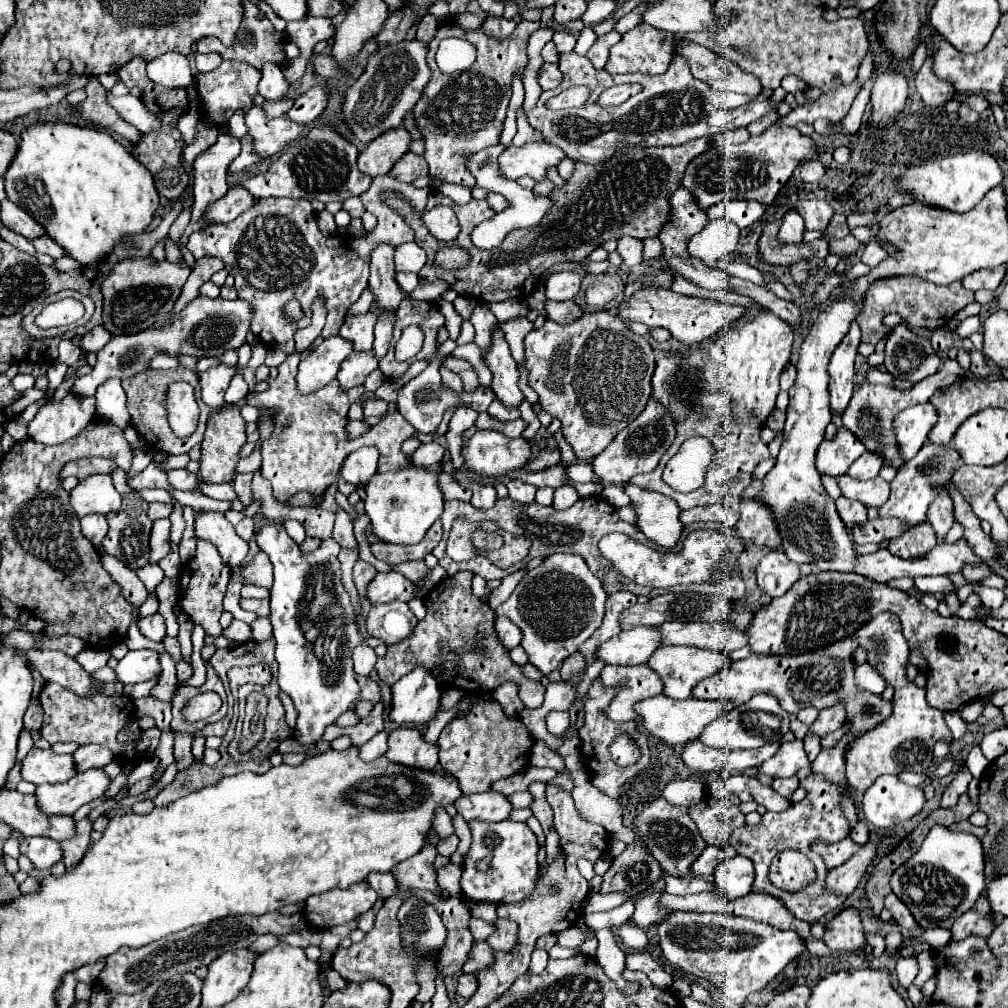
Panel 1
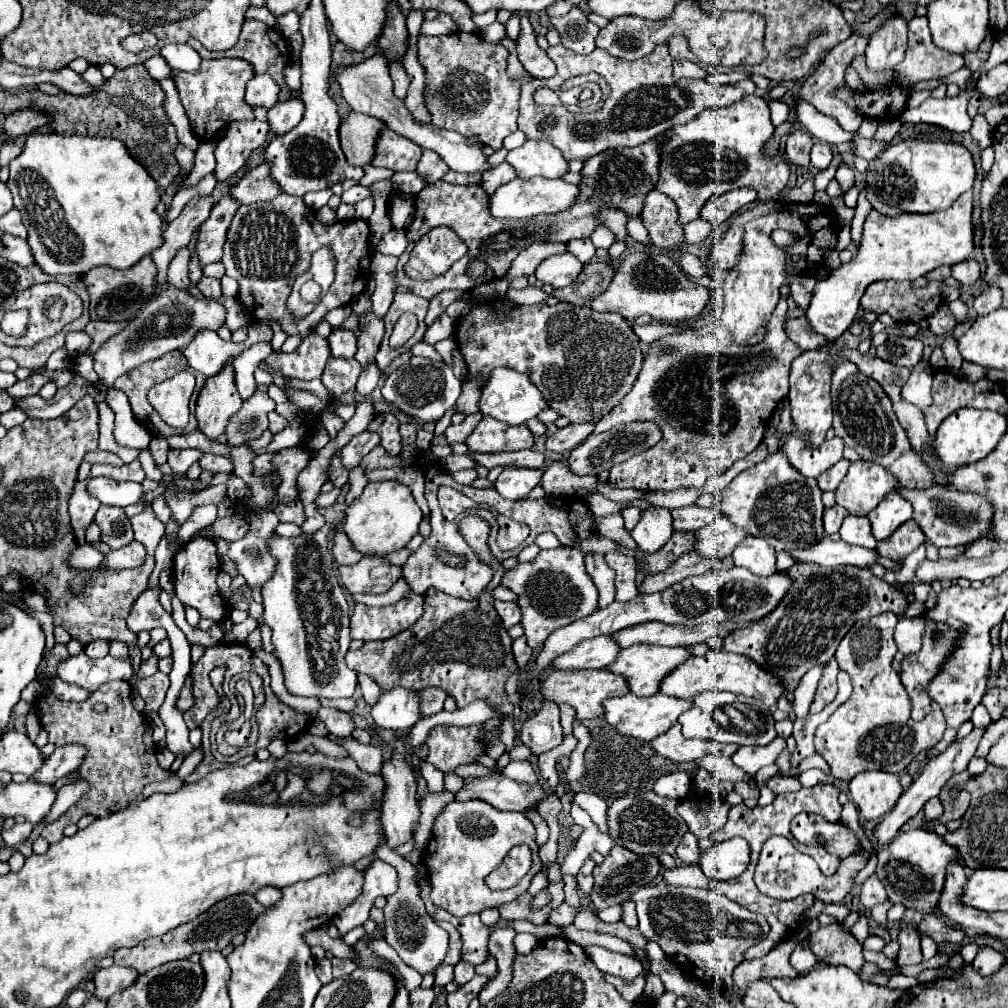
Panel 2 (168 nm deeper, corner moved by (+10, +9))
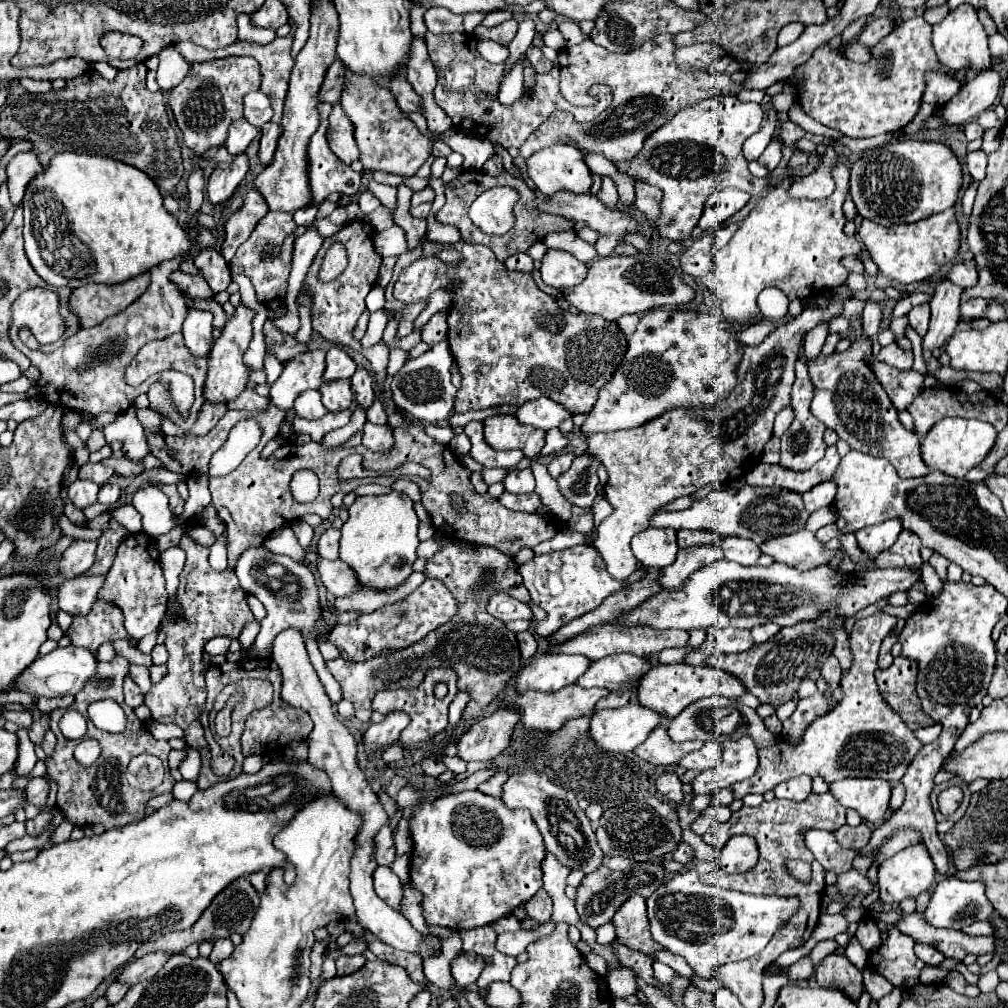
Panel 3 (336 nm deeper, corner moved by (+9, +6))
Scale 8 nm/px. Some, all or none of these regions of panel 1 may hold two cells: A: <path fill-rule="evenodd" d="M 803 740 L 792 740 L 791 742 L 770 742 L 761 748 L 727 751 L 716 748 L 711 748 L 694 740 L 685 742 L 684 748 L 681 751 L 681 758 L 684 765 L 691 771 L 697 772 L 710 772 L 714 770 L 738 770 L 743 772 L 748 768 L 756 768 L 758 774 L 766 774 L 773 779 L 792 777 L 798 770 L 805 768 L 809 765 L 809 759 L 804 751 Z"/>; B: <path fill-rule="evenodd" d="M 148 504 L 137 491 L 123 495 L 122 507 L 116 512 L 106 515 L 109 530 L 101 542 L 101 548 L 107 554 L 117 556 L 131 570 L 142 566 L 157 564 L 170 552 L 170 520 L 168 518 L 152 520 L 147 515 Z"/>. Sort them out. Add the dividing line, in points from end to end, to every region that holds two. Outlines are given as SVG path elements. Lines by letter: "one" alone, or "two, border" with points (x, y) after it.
A: two, border (780, 743), (778, 749), (770, 757), (755, 767)
B: two, border (153, 523), (149, 531), (147, 546), (148, 564)

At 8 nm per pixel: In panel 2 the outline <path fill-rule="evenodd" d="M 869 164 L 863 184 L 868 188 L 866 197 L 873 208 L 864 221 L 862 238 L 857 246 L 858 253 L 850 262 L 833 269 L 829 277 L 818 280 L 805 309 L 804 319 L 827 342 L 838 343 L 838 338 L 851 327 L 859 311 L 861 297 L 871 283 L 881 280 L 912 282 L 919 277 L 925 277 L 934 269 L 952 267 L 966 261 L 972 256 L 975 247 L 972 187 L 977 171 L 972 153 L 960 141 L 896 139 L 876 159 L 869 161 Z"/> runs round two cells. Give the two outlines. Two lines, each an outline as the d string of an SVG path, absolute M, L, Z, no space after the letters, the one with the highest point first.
M896 139L869 164L863 179L868 188L866 197L874 209L890 217L900 213L945 211L960 195L972 190L977 175L972 153L958 140Z
M972 190L960 195L945 211L935 213L900 213L890 217L872 208L863 224L856 257L833 269L826 279L818 280L805 309L804 319L827 342L838 343L838 338L853 324L860 308L861 297L871 283L881 280L912 282L919 277L925 277L934 269L952 267L966 261L972 256L975 247L973 209Z

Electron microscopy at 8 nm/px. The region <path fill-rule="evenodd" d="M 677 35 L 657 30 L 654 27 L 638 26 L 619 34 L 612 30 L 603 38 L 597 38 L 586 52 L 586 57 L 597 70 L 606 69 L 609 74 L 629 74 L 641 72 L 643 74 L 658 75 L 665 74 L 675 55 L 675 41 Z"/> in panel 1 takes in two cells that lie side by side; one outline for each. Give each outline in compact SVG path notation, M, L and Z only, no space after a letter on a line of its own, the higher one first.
M638 26L621 35L620 42L610 49L605 69L609 74L629 74L641 72L643 74L665 74L675 55L675 41L677 35L657 30L654 27Z
M612 30L609 34L606 33L603 38L597 38L595 40L596 42L592 44L590 50L586 52L585 58L588 58L597 70L605 69L610 49L612 49L612 46L615 46L616 43L620 42L620 40L621 34L616 30Z

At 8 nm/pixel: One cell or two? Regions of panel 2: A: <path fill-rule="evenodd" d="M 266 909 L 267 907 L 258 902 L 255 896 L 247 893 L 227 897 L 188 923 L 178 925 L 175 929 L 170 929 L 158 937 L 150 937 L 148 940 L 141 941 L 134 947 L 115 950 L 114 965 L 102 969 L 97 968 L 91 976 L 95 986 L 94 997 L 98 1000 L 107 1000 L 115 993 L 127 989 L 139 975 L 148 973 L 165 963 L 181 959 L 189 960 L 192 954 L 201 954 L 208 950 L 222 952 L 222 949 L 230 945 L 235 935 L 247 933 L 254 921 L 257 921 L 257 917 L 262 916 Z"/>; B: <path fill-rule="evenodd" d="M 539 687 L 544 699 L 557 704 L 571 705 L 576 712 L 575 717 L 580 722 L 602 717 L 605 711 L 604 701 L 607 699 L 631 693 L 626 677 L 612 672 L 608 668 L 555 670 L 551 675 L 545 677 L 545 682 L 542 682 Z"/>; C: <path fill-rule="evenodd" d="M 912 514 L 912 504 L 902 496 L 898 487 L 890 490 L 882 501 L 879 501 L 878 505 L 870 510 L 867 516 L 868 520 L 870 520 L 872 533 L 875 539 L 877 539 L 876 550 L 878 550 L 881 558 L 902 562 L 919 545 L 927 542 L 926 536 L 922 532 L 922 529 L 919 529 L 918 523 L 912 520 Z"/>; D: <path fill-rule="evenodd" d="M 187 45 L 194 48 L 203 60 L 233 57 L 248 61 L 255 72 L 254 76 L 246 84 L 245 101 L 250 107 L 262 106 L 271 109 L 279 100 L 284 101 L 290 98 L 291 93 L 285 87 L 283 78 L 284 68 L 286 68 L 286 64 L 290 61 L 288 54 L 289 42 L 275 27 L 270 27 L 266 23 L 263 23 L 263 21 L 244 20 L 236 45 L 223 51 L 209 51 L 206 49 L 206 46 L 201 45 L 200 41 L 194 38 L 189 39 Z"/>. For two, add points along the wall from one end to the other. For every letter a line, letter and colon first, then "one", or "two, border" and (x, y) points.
A: two, border (114, 964), (129, 968), (139, 974)
B: one
C: two, border (910, 519), (903, 522), (885, 538), (877, 540)
D: two, border (255, 73), (267, 72), (275, 80), (279, 87), (277, 94), (279, 99)

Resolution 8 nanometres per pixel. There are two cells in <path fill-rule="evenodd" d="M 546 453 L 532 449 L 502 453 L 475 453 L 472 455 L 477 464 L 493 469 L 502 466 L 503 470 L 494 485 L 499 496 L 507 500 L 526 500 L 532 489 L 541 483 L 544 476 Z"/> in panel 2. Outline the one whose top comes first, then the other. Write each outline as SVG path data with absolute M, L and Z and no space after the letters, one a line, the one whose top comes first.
M523 449L518 451L502 452L502 453L475 453L472 455L477 464L493 469L496 466L520 467L526 469L543 469L547 465L544 462L546 453L539 453L532 449Z
M520 467L503 468L494 485L499 496L507 500L526 500L532 489L541 483L543 469L526 469Z

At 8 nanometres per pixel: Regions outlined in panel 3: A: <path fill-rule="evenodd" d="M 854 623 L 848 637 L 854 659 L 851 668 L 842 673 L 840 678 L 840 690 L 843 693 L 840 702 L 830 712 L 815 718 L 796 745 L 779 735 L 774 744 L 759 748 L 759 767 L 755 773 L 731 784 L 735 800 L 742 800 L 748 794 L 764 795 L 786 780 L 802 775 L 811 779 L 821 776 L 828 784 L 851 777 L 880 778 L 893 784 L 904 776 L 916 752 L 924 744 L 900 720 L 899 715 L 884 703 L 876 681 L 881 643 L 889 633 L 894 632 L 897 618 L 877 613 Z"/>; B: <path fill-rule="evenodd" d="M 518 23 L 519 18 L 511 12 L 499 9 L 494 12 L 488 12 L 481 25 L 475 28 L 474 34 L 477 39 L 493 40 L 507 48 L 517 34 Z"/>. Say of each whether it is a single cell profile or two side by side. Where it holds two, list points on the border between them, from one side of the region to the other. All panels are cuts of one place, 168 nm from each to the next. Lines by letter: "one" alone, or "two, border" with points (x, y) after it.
A: one
B: two, border (516, 17), (502, 21), (489, 28), (481, 25)

